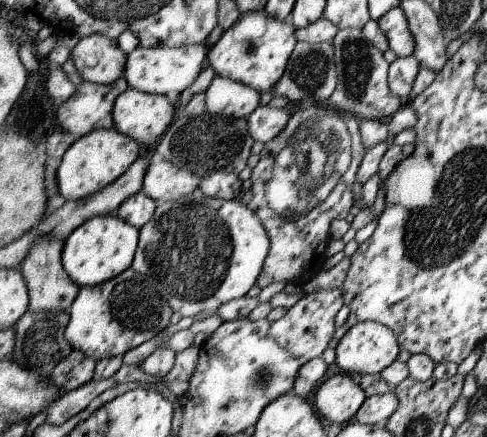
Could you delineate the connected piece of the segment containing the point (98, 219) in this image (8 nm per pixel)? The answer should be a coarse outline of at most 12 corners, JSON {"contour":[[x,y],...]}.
{"contour":[[93,216],[65,240],[61,264],[78,287],[132,266],[139,229]]}

